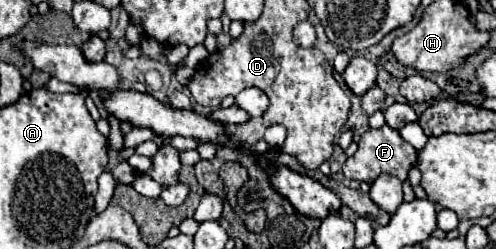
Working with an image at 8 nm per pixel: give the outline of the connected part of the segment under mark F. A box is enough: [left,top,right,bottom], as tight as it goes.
[343,125,417,183]

